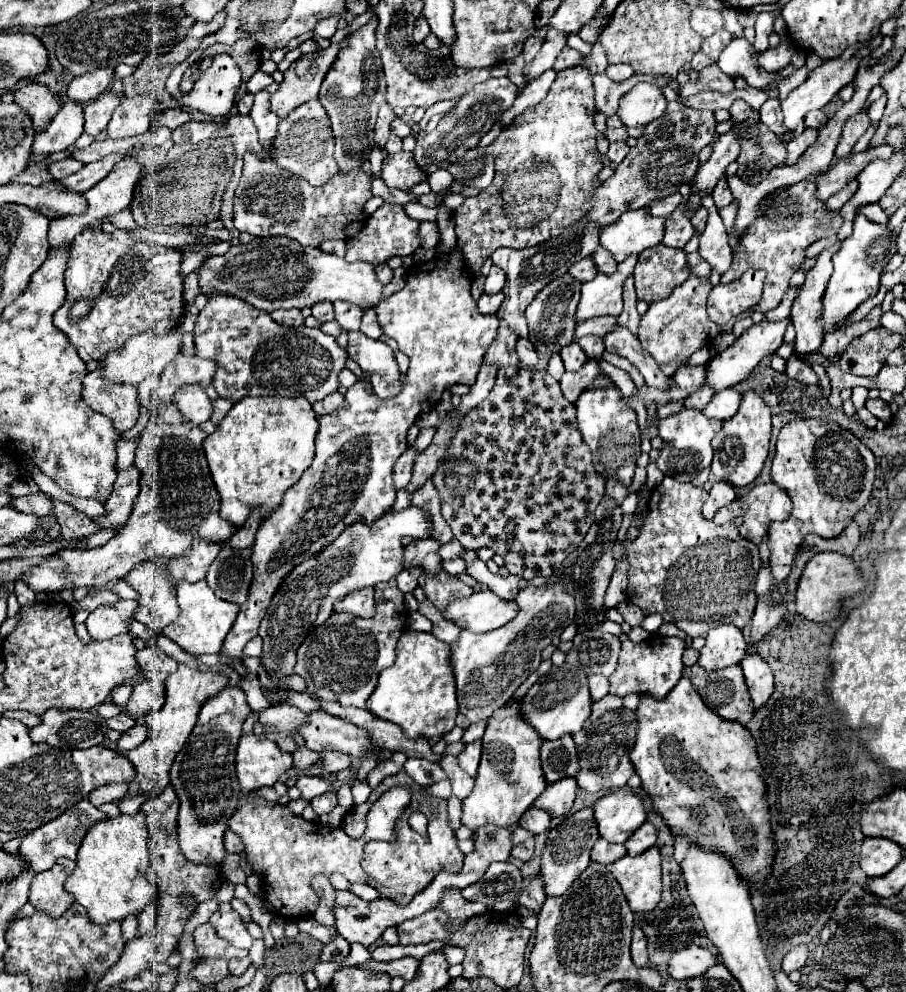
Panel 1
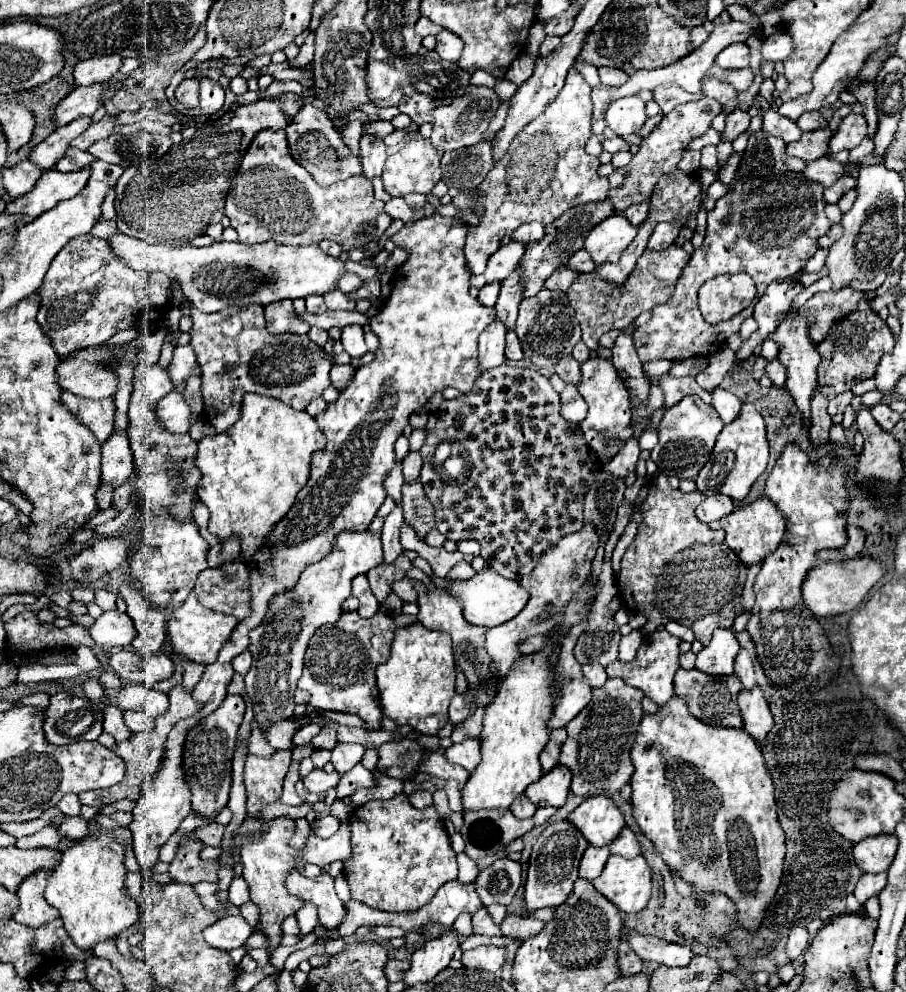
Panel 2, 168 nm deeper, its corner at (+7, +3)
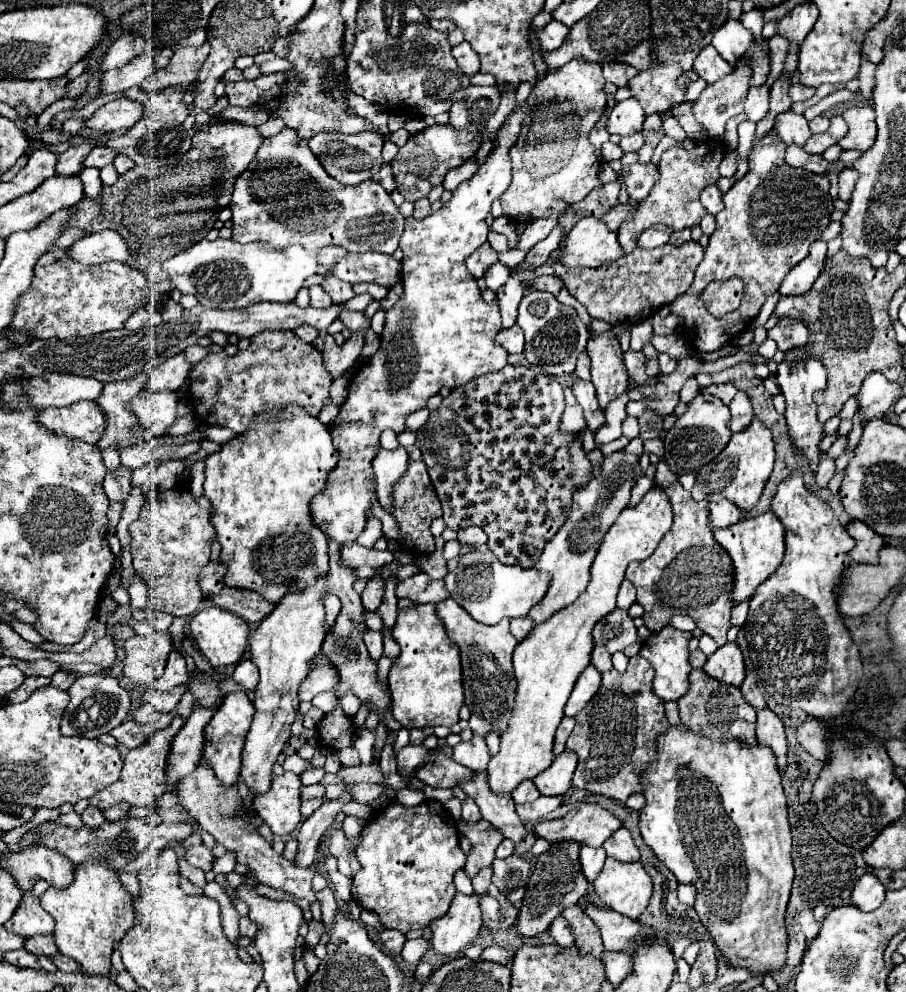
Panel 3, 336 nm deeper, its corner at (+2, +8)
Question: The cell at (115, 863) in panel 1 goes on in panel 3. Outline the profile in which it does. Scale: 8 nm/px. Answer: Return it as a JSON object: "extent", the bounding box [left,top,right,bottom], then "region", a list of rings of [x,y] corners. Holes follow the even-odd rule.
{"extent":[41,859,135,975],"region":[[[99,859],[99,861],[85,861],[75,865],[73,871],[73,883],[57,889],[57,887],[49,887],[43,895],[41,895],[41,905],[47,913],[53,915],[55,919],[55,943],[59,953],[73,957],[87,975],[109,975],[109,967],[111,967],[111,953],[115,949],[115,945],[123,939],[125,931],[129,927],[135,925],[135,915],[133,915],[133,897],[123,889],[121,881],[119,881],[119,873],[115,869],[111,869],[109,861]]]}

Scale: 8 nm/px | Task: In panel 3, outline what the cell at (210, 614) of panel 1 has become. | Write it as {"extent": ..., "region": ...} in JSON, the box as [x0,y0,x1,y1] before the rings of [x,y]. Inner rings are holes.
{"extent":[187,607,249,669],"region":[[[203,607],[199,613],[189,617],[189,633],[187,633],[199,647],[199,651],[205,655],[205,659],[215,667],[223,669],[227,665],[237,663],[247,647],[247,637],[249,637],[249,625],[241,621],[237,615],[219,609],[219,607]]]}

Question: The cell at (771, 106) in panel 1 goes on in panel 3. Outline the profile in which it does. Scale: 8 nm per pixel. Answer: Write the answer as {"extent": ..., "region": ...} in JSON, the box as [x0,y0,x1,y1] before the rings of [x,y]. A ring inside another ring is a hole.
{"extent":[773,111,811,145],"region":[[[785,111],[781,115],[775,117],[775,125],[773,131],[785,141],[785,143],[795,143],[795,145],[803,145],[809,137],[811,131],[807,127],[807,119],[803,115],[797,115],[793,111]]]}

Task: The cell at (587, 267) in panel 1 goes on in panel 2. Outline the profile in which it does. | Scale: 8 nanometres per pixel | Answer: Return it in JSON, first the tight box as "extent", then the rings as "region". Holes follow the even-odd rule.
{"extent":[544,268,578,292],"region":[[[558,268],[558,270],[554,270],[554,272],[546,278],[544,288],[566,292],[576,278],[578,278],[578,272],[572,272],[572,270],[568,270],[568,268]]]}

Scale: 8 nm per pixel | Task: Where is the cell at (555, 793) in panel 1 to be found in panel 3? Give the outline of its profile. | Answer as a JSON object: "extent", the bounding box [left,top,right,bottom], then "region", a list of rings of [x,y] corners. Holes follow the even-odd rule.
{"extent":[533,751,577,797],"region":[[[563,751],[555,757],[549,769],[533,779],[539,793],[545,797],[561,797],[571,789],[571,777],[577,767],[577,755],[573,751]]]}

